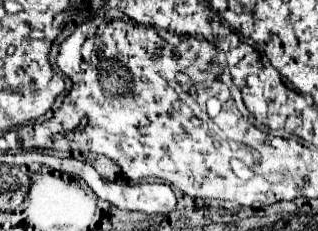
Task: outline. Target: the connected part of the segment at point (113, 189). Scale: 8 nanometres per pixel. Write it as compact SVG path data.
M40 151L33 152L35 160L40 165L47 165L56 171L66 174L79 176L85 179L85 183L95 191L95 195L99 199L105 199L109 203L113 203L119 209L127 209L127 211L143 211L143 213L153 213L153 215L167 215L175 209L177 205L177 197L171 189L171 185L167 183L137 183L137 185L123 185L123 183L107 183L90 164L81 160L77 160L72 156L67 158L58 158L53 155L40 153Z

